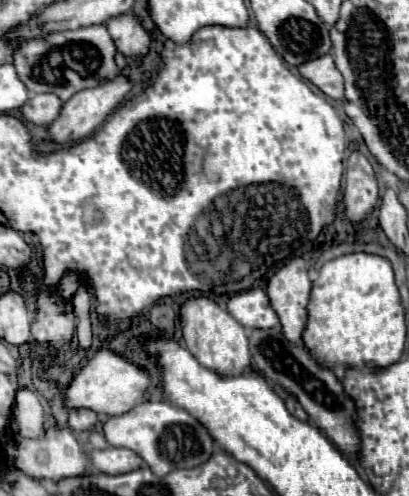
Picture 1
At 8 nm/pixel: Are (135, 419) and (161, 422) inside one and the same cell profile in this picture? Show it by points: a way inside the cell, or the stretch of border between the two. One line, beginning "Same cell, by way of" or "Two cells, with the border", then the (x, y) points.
Same cell, by way of (148, 419)

